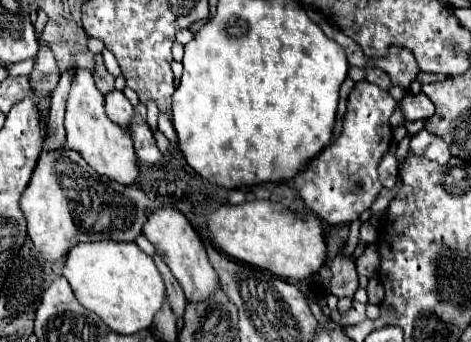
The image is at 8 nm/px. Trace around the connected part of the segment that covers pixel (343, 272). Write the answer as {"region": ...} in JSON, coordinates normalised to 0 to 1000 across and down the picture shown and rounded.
{"region":[[[726,731],[713,743],[713,754],[701,766],[705,819],[701,819],[701,854],[718,871],[735,865],[747,871],[747,860],[760,842],[760,801],[752,784],[752,754],[735,749]]]}

